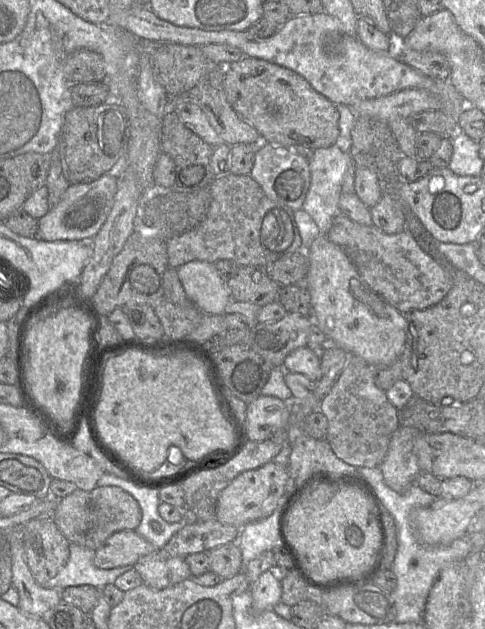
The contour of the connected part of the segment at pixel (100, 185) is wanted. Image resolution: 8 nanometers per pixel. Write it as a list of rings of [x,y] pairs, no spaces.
[[[106,173],[97,180],[70,184],[61,200],[38,219],[37,237],[45,241],[90,241],[106,221],[117,192],[117,177]]]

